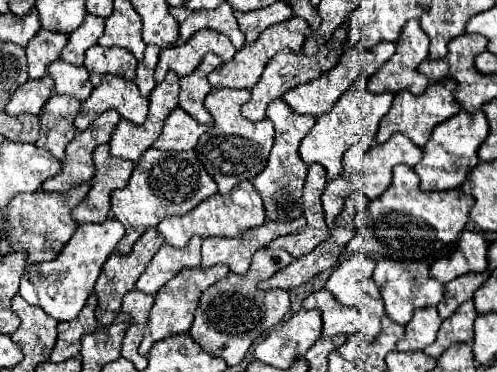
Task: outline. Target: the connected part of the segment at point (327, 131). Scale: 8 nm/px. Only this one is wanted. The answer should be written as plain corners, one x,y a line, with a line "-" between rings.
354,83
340,101
326,113
316,119
316,125
310,129
310,133
300,143
300,157
306,165
320,163
328,179
336,179
342,171
342,155
344,151
352,149
354,153
364,153
371,146
371,136
378,130
380,119
386,115
394,99
394,93
370,93
366,85

